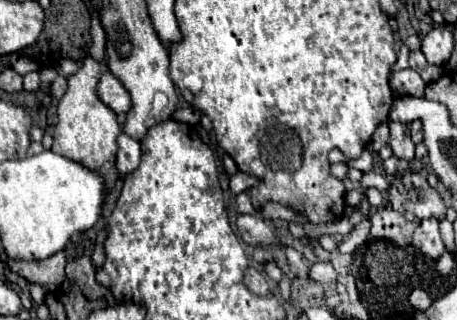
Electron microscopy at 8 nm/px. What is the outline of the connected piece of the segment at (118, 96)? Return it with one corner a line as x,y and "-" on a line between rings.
102,73
98,79
96,93
104,105
108,105
114,113
126,113
130,109
130,95
124,89
124,85
110,73

